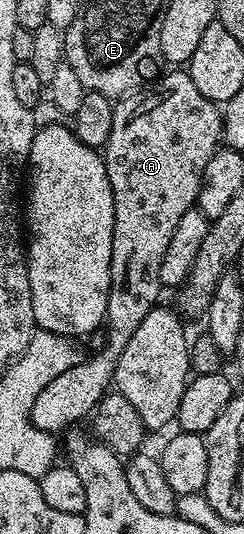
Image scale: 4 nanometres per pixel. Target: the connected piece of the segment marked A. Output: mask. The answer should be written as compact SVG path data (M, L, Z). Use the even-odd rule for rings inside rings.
M185 70L171 71L174 71L171 75L163 74L145 89L139 89L114 103L112 133L108 133L108 141L104 148L106 172L114 198L112 277L104 324L106 344L91 359L83 358L75 367L64 369L60 377L55 377L53 381L48 381L48 385L44 385L40 397L36 397L36 405L32 405L30 414L36 429L41 431L65 432L81 424L78 422L86 414L87 418L97 408L98 402L111 390L120 353L124 353L124 345L132 341L132 333L140 329L140 321L148 317L152 308L159 306L158 294L163 294L164 291L160 281L160 261L164 261L168 241L172 241L172 233L176 233L176 224L180 217L184 217L184 213L188 213L188 209L197 204L204 169L215 151L219 150L220 140L223 138L224 118L219 104L208 101L208 97L204 97L204 93L200 93L200 89L192 85L192 77Z

